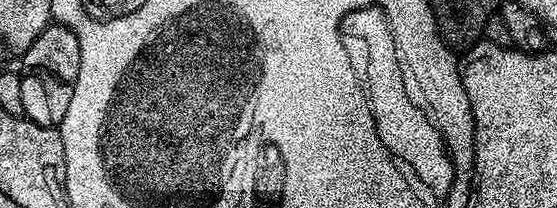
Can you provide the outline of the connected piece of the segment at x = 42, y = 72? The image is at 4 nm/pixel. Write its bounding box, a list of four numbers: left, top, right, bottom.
[20,22,78,128]

